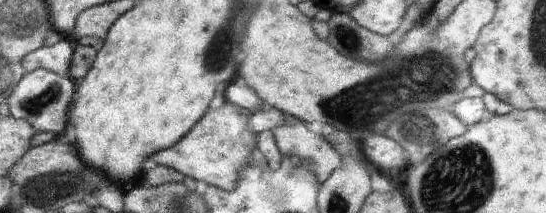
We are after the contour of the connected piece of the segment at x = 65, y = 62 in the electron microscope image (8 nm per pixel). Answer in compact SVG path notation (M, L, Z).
M62 36L56 44L41 45L33 53L27 54L22 62L23 66L28 73L35 69L49 69L57 74L67 75L70 72L73 45L74 41Z

